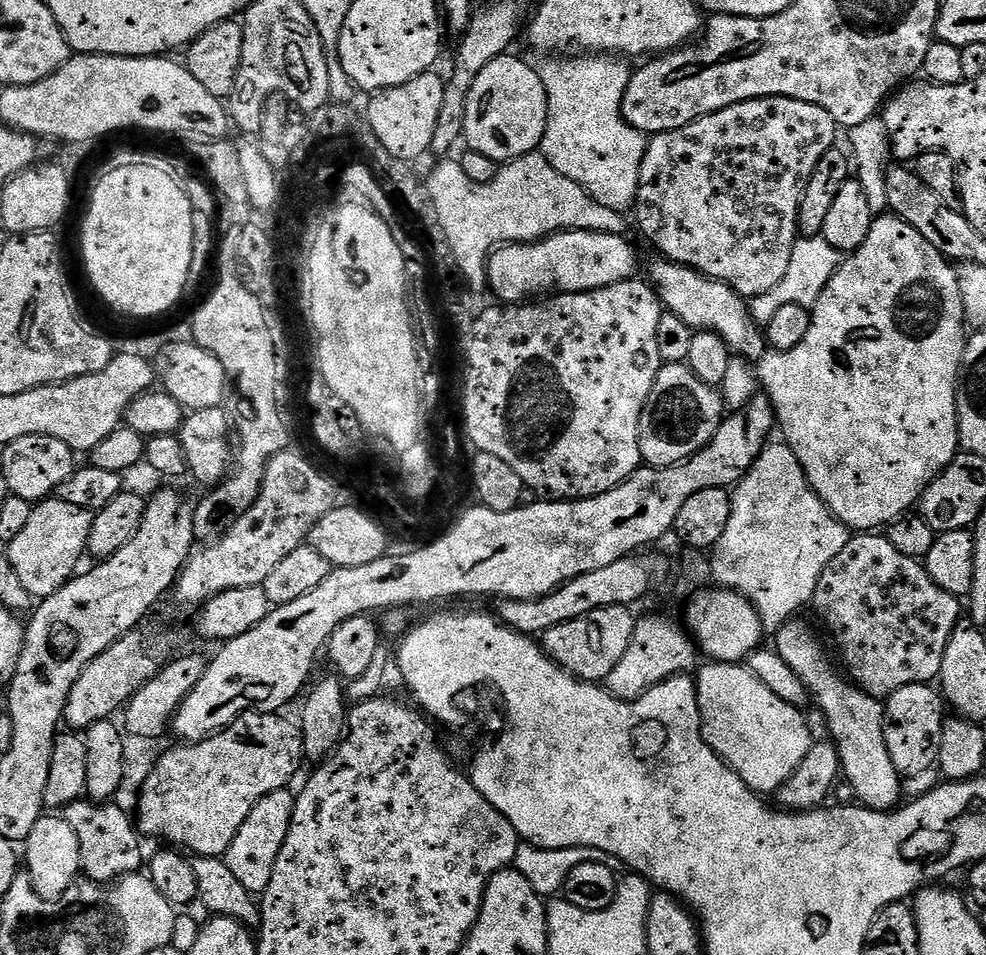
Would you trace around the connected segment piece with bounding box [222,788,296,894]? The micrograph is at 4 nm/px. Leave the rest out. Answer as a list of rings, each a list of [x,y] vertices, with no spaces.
[[[288,788],[266,794],[250,810],[250,818],[242,822],[242,830],[234,834],[234,842],[225,850],[222,859],[235,876],[241,880],[242,886],[254,894],[262,894],[266,886],[270,886],[270,874],[274,874],[274,862],[278,862],[278,850],[282,850],[282,842],[286,842],[286,834],[292,825],[292,815],[296,805],[296,796]]]

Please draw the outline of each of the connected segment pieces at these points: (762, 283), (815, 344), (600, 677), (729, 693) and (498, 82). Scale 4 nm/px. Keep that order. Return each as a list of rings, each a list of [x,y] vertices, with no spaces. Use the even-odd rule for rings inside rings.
[[[767,96],[757,100],[747,100],[741,104],[730,106],[726,110],[718,110],[709,116],[698,118],[678,130],[655,133],[648,141],[648,149],[642,158],[642,170],[640,171],[640,185],[636,195],[634,215],[640,223],[640,232],[660,251],[659,255],[673,264],[681,264],[687,268],[695,268],[703,276],[709,276],[711,280],[720,280],[723,284],[729,284],[740,296],[755,298],[774,290],[778,282],[786,274],[790,266],[790,254],[794,250],[798,239],[800,227],[800,203],[804,197],[806,186],[818,166],[822,162],[822,154],[826,154],[837,143],[836,132],[838,125],[822,106],[814,106],[810,102],[802,102],[785,96]]]
[[[883,214],[872,221],[872,229],[862,242],[859,250],[851,253],[841,263],[839,270],[830,278],[826,290],[822,290],[820,301],[811,309],[812,325],[810,334],[802,338],[802,346],[789,352],[765,351],[760,365],[754,371],[763,391],[776,411],[778,432],[782,440],[801,463],[802,470],[813,491],[820,496],[826,507],[845,526],[856,534],[868,534],[873,530],[887,529],[895,520],[907,516],[920,503],[920,496],[928,489],[930,482],[940,476],[946,466],[961,451],[958,414],[956,413],[956,390],[964,367],[964,346],[966,343],[966,321],[962,306],[962,290],[957,269],[947,260],[914,226],[891,214]]]
[[[619,604],[594,610],[589,616],[562,622],[549,632],[543,633],[542,647],[561,668],[580,680],[604,682],[614,666],[622,661],[626,648],[634,634],[637,617],[631,607]]]
[[[713,663],[698,675],[704,741],[746,782],[752,792],[774,794],[802,766],[814,743],[805,713],[782,702],[743,663]]]
[[[505,54],[494,58],[470,89],[470,98],[466,98],[466,120],[463,143],[478,154],[486,154],[486,158],[494,158],[497,162],[517,160],[526,154],[537,151],[548,125],[548,95],[542,86],[539,71],[531,68],[524,60],[519,60],[513,54]]]

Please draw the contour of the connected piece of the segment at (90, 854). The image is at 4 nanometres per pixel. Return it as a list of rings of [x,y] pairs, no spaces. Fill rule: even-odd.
[[[87,798],[67,804],[62,815],[78,834],[80,870],[87,879],[99,884],[115,884],[124,876],[135,876],[145,867],[146,852],[137,825],[116,805],[116,802],[97,802]]]

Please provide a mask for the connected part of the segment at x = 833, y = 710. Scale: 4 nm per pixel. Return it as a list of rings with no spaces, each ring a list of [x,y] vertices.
[[[793,618],[784,624],[774,633],[774,650],[786,662],[798,678],[806,686],[809,697],[824,711],[824,720],[828,723],[830,739],[840,749],[840,766],[843,779],[852,787],[852,795],[865,808],[872,808],[875,812],[891,812],[893,808],[901,803],[900,783],[902,777],[900,771],[890,762],[890,750],[886,750],[886,734],[884,733],[885,705],[875,700],[870,694],[866,694],[858,685],[852,683],[851,679],[842,675],[841,669],[828,661],[822,645],[816,641],[816,636],[800,621],[800,618]]]

